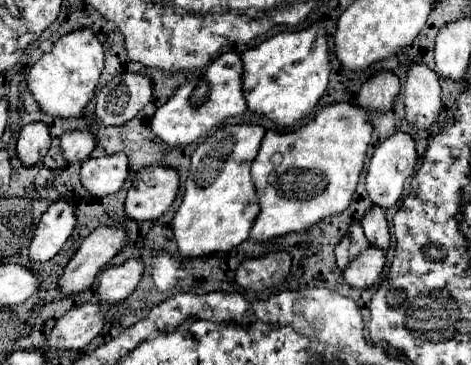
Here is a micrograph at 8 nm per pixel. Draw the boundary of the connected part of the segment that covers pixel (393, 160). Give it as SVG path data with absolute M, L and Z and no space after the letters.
M395 132L391 138L381 142L375 148L371 162L369 162L369 168L367 168L367 194L369 194L371 202L381 208L395 206L403 194L407 176L411 176L415 172L415 164L417 164L415 142L407 132Z

